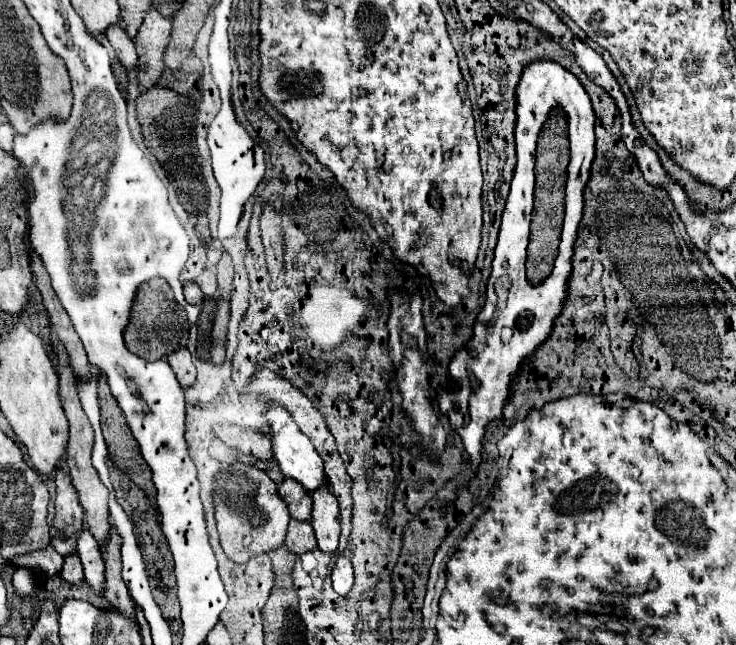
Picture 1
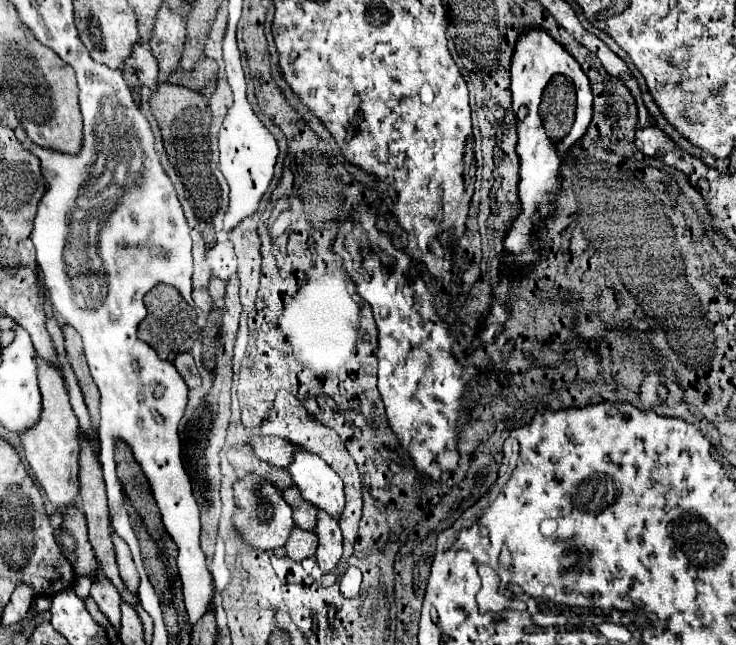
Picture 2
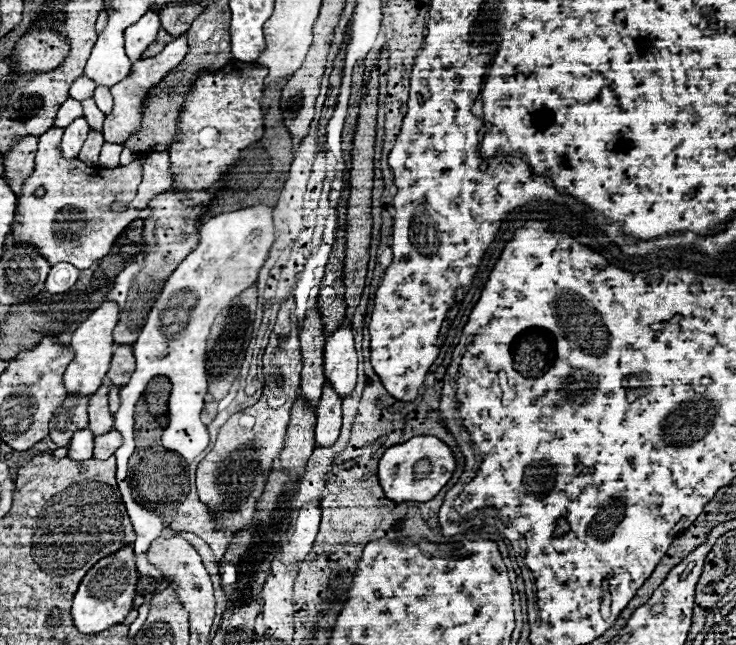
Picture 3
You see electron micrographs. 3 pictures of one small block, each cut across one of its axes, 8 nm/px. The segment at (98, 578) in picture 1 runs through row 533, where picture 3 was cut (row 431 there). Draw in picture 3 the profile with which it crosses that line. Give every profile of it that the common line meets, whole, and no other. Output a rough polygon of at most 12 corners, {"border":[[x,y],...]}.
{"border":[[88,428],[74,434],[68,458],[78,462],[92,458],[94,434]]}

